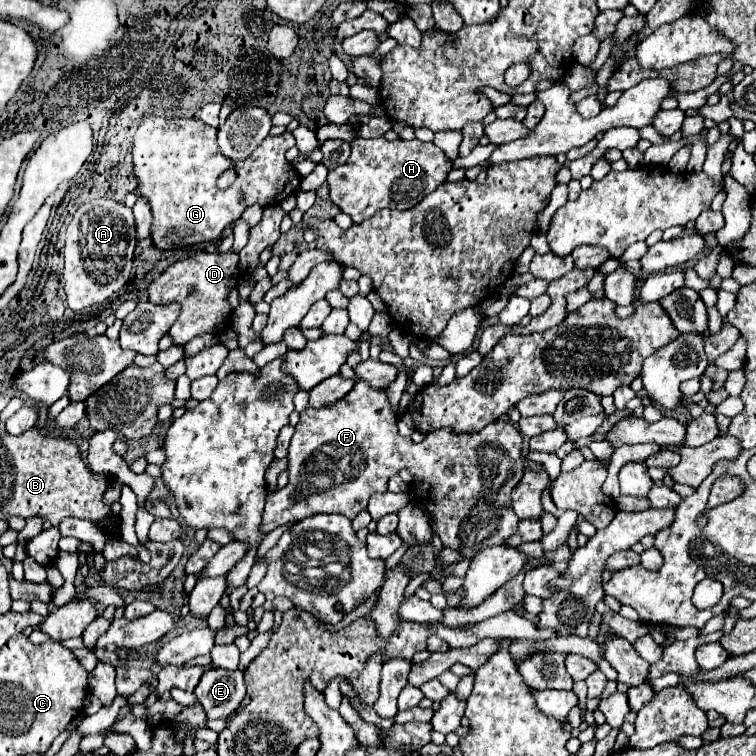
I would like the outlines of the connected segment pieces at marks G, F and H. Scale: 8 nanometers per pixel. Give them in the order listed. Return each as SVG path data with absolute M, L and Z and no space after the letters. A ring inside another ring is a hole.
M156 116L156 122L146 122L144 120L134 134L134 140L132 140L134 176L138 180L140 194L148 200L150 210L152 210L150 236L152 236L152 244L158 250L186 248L186 246L192 246L192 244L214 240L222 234L222 230L228 224L236 222L248 206L252 206L252 204L258 204L262 208L274 206L274 204L280 204L284 198L288 198L290 194L294 194L298 190L300 176L294 172L294 166L284 158L286 150L296 144L296 140L290 132L284 132L280 136L268 136L252 152L252 156L248 160L242 160L242 162L232 162L220 152L220 148L216 144L216 132L218 132L216 128L206 126L198 118L182 118L182 116L162 118L162 116ZM228 168L236 170L236 180L230 188L220 190L218 184L216 184L218 176L222 172L226 172Z
M364 380L354 384L352 392L342 402L328 408L306 408L300 414L300 422L294 428L294 436L288 448L288 474L290 480L284 488L270 492L262 514L262 534L270 534L274 528L288 522L304 520L312 514L344 514L354 518L366 508L372 492L384 492L390 476L400 470L408 470L414 476L414 502L420 502L424 510L434 518L436 532L444 546L462 552L464 558L476 556L480 548L500 546L518 528L518 516L512 510L510 492L522 478L522 434L508 420L496 420L476 434L454 434L448 428L428 432L420 444L398 434L396 416L392 412L386 390L372 388Z
M356 138L352 140L352 154L348 164L328 174L330 200L348 214L356 224L364 222L382 208L408 210L424 196L446 182L452 170L450 158L432 142L422 140L386 140L386 138Z

